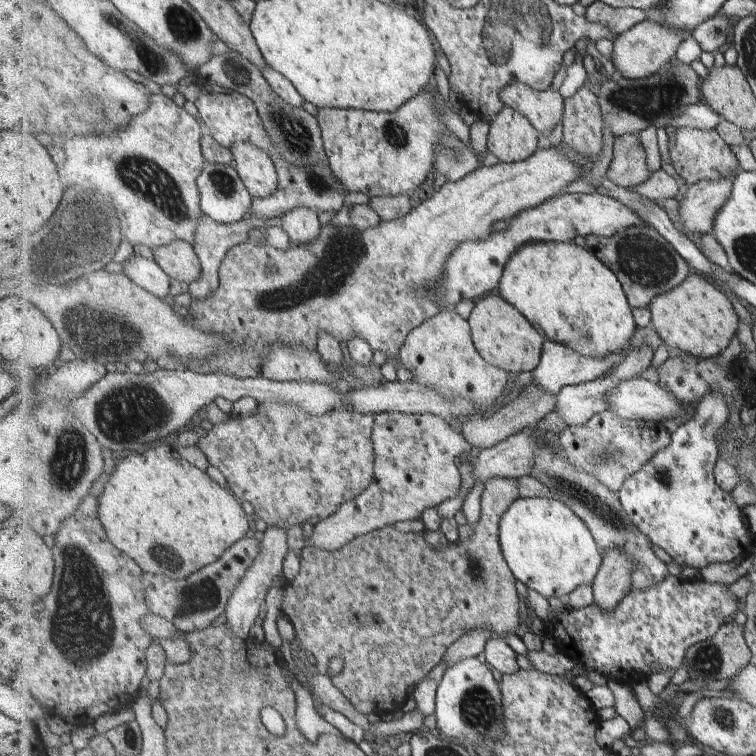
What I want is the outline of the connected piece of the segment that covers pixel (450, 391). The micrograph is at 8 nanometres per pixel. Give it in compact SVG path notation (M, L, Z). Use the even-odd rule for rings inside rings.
M453 308L441 312L438 316L433 316L418 328L414 328L410 336L407 336L406 343L399 354L399 359L404 366L407 366L415 374L415 381L419 384L437 388L446 399L456 398L457 396L469 398L469 400L475 402L475 407L483 406L488 411L492 411L495 402L499 400L499 396L505 392L505 388L509 384L509 374L501 368L491 366L479 354L472 341L470 322L461 318Z

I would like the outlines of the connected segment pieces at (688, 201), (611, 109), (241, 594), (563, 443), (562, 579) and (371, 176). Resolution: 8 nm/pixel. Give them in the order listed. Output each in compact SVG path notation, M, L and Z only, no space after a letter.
M729 176L721 182L703 180L689 186L679 200L679 222L683 231L691 236L693 232L701 235L713 233L713 224L719 210L727 204L733 192L736 176Z
M678 57L658 74L645 79L629 80L615 75L613 79L605 80L598 88L599 104L605 118L604 124L607 124L617 137L639 134L649 126L654 126L656 129L666 128L687 106L703 100L701 93L703 81L703 78L693 70L693 66L681 62Z
M263 528L264 537L262 539L262 552L255 558L255 563L251 566L250 572L247 572L243 578L242 584L239 584L235 590L234 596L230 599L228 608L226 609L226 624L231 626L231 630L235 632L235 636L239 638L247 638L249 630L254 625L255 619L262 618L263 612L266 610L266 599L269 588L275 585L275 578L282 575L283 560L285 555L289 553L288 548L288 529L286 528Z
M604 411L593 416L587 424L565 428L560 435L560 448L575 468L593 474L599 482L620 492L635 472L671 444L671 436L658 421L625 419L615 412Z
M545 496L520 497L500 525L500 544L517 580L545 598L565 601L581 585L594 586L603 551L587 524L567 504Z
M423 92L397 112L318 109L316 120L319 120L331 169L350 192L361 192L369 198L410 195L434 172L435 152L447 131L437 104L433 94Z

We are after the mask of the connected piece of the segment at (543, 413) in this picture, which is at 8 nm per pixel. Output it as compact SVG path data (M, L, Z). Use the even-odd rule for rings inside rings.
M535 382L529 383L512 402L503 405L497 412L462 420L462 434L469 445L489 449L517 432L539 424L541 420L555 411L555 406L557 406L557 395L549 394Z

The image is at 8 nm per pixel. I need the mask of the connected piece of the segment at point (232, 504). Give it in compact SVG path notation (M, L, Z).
M163 444L151 450L140 449L116 465L99 499L99 519L107 528L111 543L143 568L145 574L187 579L207 565L218 562L227 550L247 534L249 520L238 498L215 482L207 472L193 466L174 449Z

